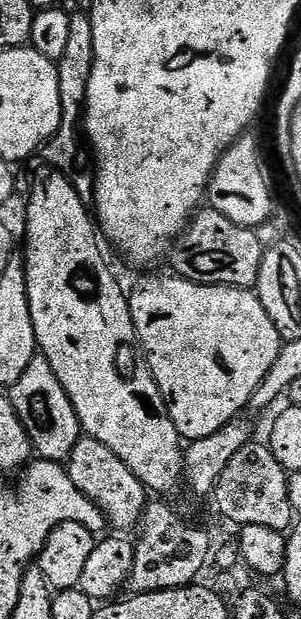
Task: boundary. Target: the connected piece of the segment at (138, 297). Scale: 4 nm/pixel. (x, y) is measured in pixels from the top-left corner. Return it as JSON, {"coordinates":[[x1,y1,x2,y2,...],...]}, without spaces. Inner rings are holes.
{"coordinates":[[169,275,163,276,162,279,145,279,134,291,130,290,128,292,129,308,131,309,133,324,137,330,137,341,140,343,142,351,145,352,145,359,148,361,151,373,159,385,159,393,163,393,171,421,175,421,175,429,181,434,182,440,192,441,211,437,211,433,223,429,223,425,234,422,240,416,237,414,248,408,249,399,255,393,255,389,261,384,263,377,267,377,271,365,275,365,275,357,279,357,283,340,280,333,277,332,277,327,271,321,267,309,263,309,260,299,252,290,244,287,216,287,206,283,193,283,190,279]]}

